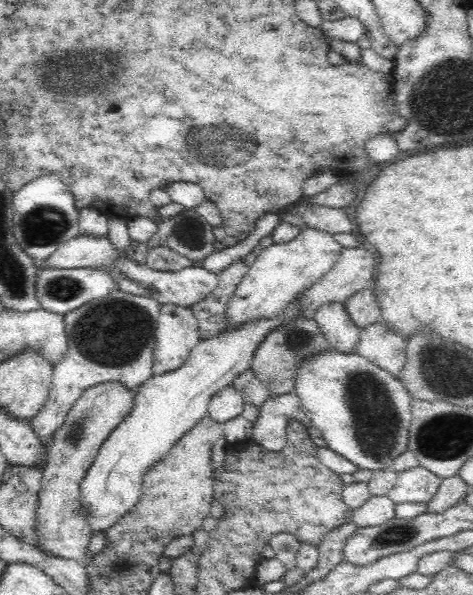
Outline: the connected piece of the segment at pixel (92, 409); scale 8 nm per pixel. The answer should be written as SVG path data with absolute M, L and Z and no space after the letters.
M121 381L94 383L70 405L62 425L50 435L46 445L50 461L43 471L37 511L39 543L51 555L85 564L94 557L87 552L93 532L81 507L84 498L79 484L96 461L101 445L110 432L132 411L134 396L140 386L126 387Z

